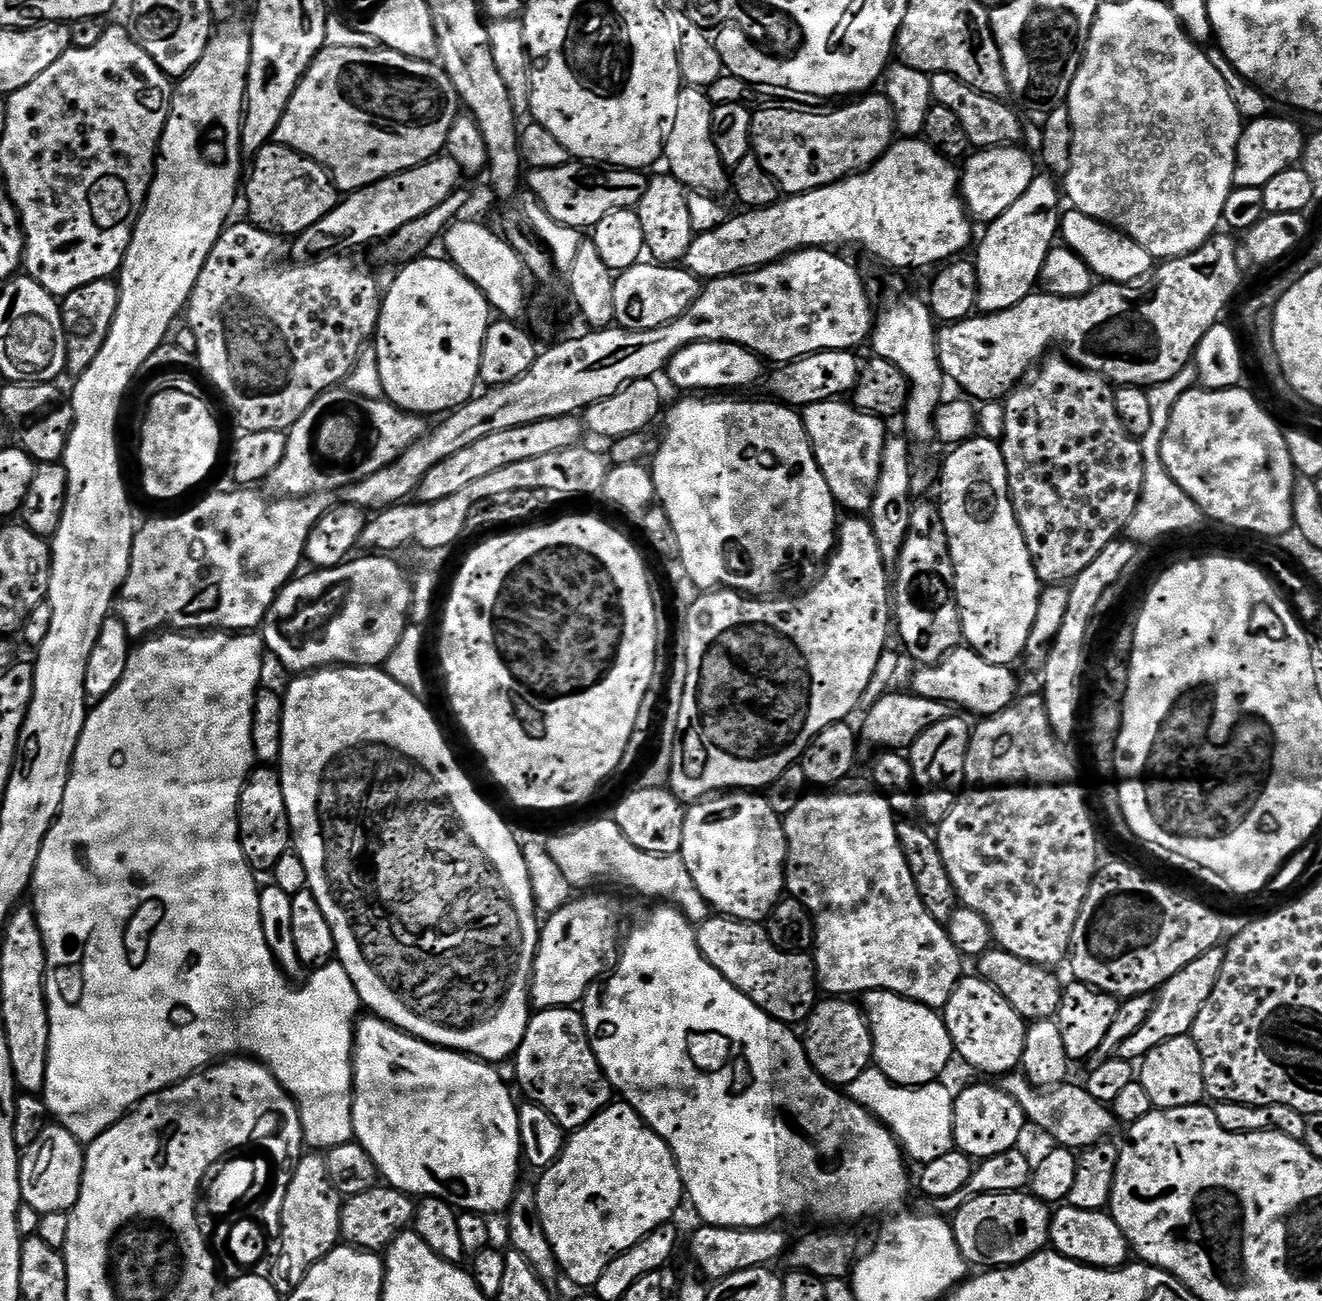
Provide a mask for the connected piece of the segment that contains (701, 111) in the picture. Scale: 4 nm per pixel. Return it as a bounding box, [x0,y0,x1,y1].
[663,86,730,194]

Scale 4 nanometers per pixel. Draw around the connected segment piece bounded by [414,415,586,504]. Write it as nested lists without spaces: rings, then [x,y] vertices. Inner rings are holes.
[[[579,415],[546,418],[542,422],[530,422],[530,426],[514,426],[514,430],[501,430],[486,438],[478,438],[471,446],[456,451],[450,458],[438,462],[422,478],[416,487],[414,496],[421,504],[442,502],[442,498],[450,498],[450,494],[458,494],[458,490],[470,486],[477,478],[486,478],[486,474],[494,474],[494,470],[502,470],[502,466],[510,466],[510,462],[527,462],[529,458],[539,458],[542,454],[552,454],[554,450],[575,448],[581,443],[580,435],[586,429]]]

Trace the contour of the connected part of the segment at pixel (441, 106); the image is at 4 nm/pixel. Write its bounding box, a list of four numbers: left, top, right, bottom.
[274,46,461,194]

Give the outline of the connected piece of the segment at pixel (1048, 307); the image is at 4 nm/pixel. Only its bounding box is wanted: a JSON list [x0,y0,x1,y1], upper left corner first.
[936,234,1240,402]

